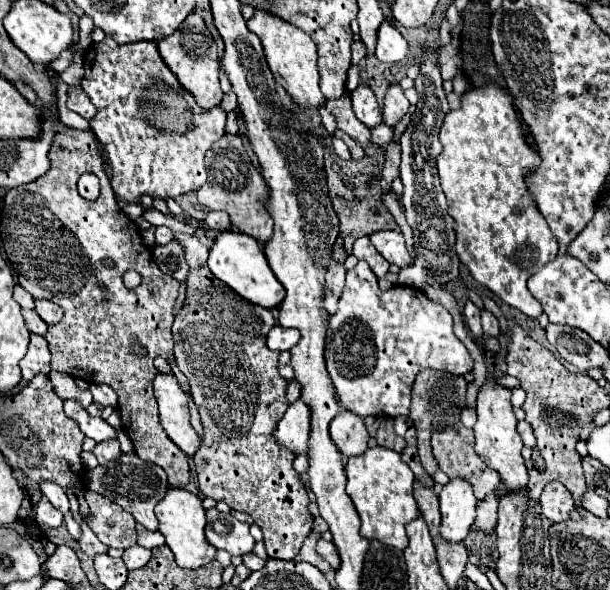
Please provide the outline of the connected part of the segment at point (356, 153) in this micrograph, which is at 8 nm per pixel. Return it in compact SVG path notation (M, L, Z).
M336 129L334 133L335 136L338 136L344 140L344 142L348 145L348 148L351 153L351 158L354 160L361 160L365 157L364 150L357 144L352 138L350 138L346 133L342 132L340 129Z

